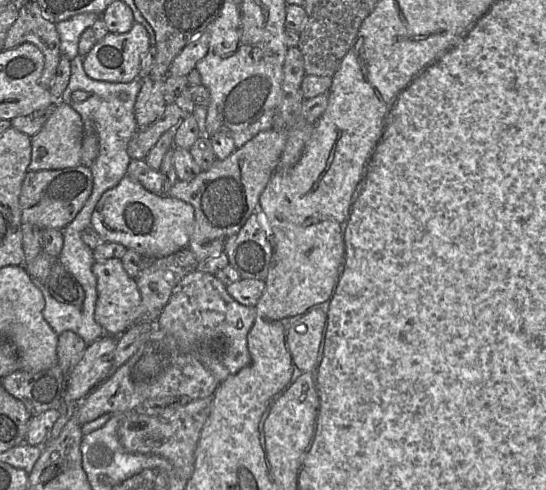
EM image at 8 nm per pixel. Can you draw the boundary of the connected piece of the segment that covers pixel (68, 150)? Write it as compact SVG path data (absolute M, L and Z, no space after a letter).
M58 101L42 129L31 137L29 171L57 170L81 165L83 122L80 114L68 104Z

